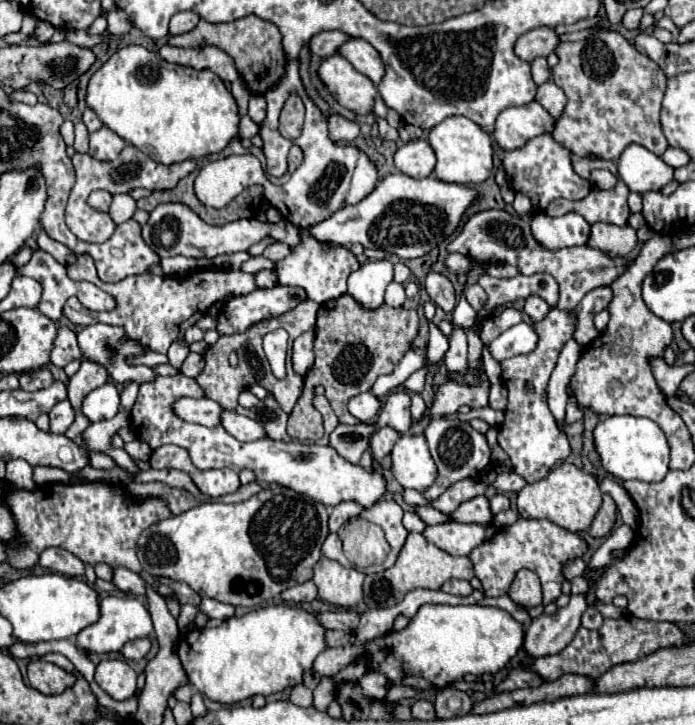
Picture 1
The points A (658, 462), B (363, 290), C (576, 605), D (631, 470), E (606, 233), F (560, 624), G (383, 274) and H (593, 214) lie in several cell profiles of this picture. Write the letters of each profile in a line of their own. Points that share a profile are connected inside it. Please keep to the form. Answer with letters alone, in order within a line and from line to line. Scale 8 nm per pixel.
A D
B G
C F
E
H

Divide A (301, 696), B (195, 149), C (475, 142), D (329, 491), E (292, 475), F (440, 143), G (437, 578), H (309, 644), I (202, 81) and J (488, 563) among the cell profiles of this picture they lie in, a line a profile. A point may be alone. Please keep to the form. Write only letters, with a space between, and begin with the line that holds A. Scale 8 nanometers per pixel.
A
B I
C F
D E
G
H
J

